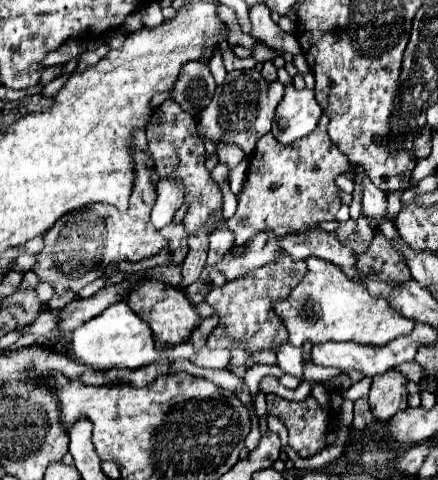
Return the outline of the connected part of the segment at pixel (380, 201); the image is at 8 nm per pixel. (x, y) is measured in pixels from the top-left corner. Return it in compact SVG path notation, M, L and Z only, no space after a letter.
M362 176L362 212L368 218L382 216L386 208L386 194L382 190L376 190L372 180L368 176Z

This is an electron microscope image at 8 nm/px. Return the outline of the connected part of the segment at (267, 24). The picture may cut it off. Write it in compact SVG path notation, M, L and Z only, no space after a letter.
M256 4L250 8L250 22L252 22L252 32L250 36L264 46L272 46L272 40L278 38L280 28L278 24L270 18L270 10L264 4Z

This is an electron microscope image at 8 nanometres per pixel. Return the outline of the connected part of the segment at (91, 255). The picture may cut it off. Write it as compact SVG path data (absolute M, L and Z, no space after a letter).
M136 174L136 186L126 212L120 212L110 204L92 204L70 214L64 214L60 222L44 234L44 250L38 254L38 264L34 266L34 272L40 276L42 282L52 282L56 286L56 294L62 294L66 290L78 294L86 284L94 282L104 274L104 270L98 268L108 266L110 260L138 262L158 254L164 246L168 246L168 240L162 238L150 222L154 202L156 184L152 176Z

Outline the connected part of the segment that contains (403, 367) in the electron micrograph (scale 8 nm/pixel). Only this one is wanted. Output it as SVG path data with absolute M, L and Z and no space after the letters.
M404 362L395 366L394 369L401 372L412 382L420 382L420 378L422 378L422 368L416 362Z

